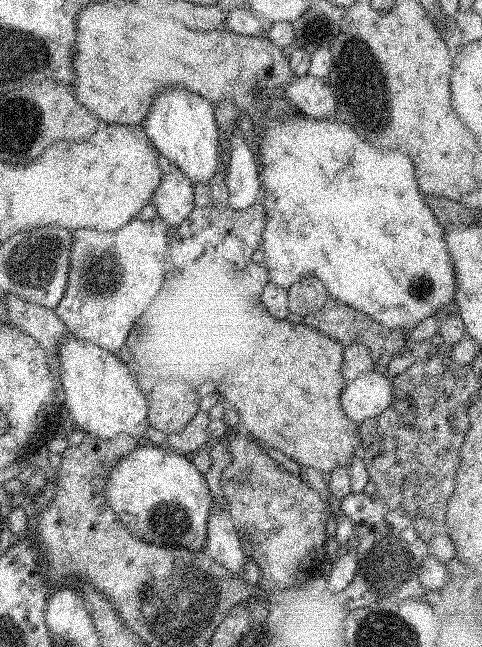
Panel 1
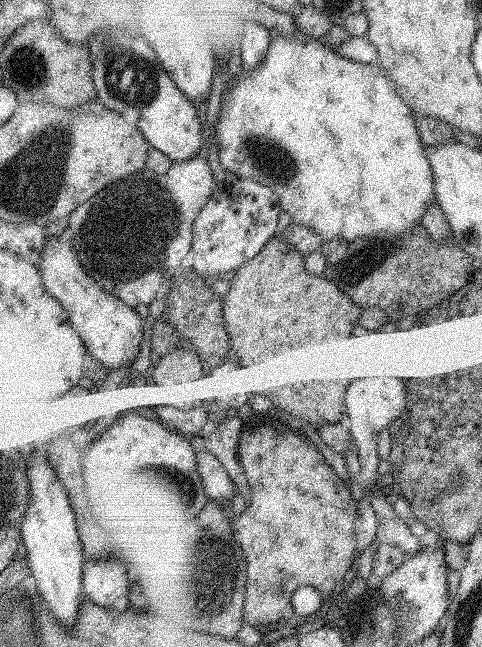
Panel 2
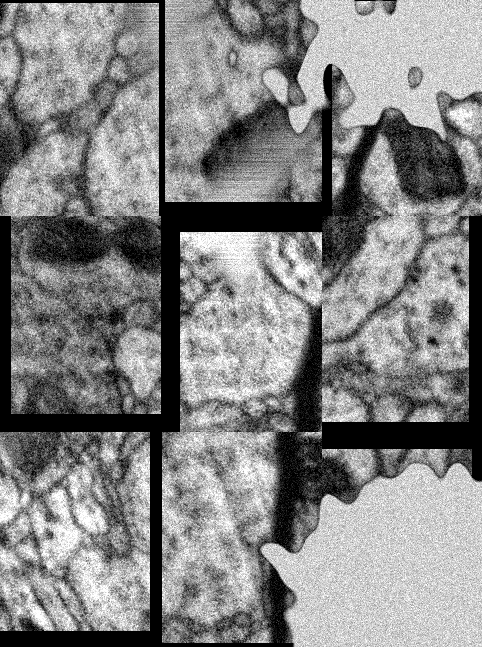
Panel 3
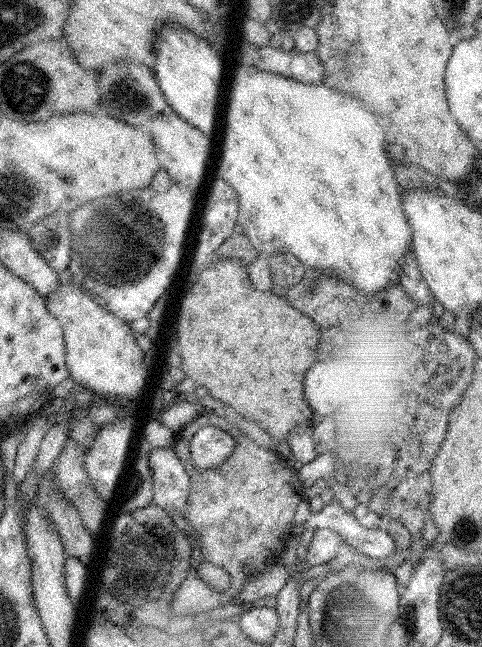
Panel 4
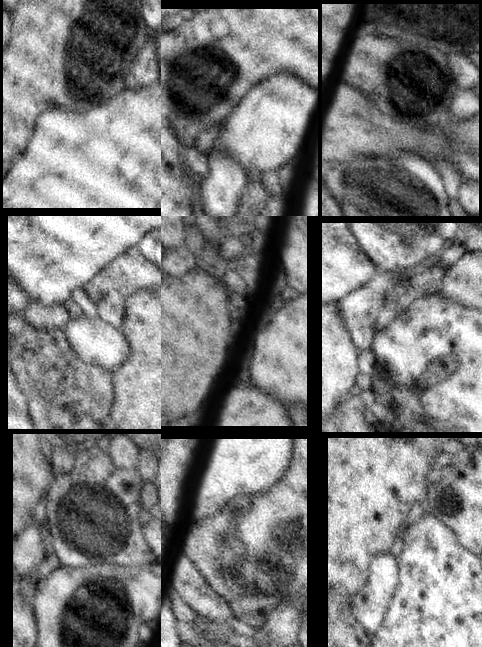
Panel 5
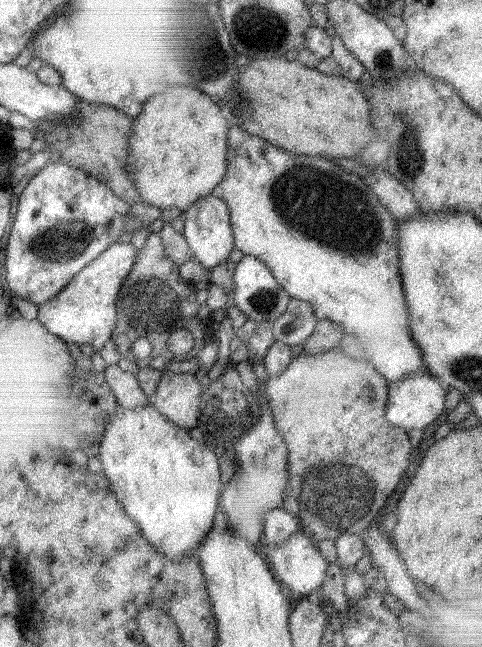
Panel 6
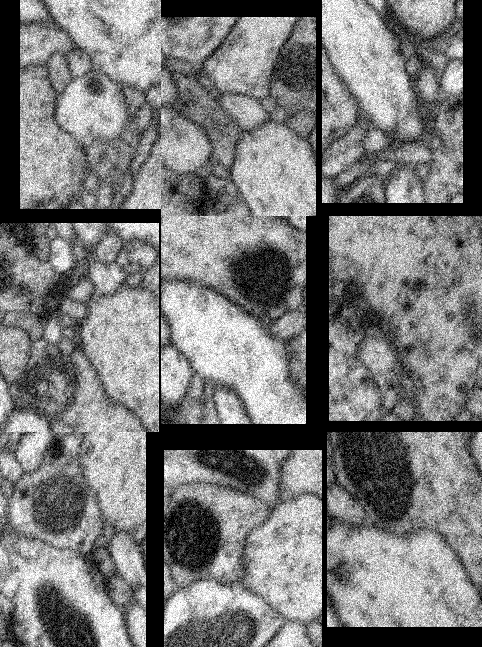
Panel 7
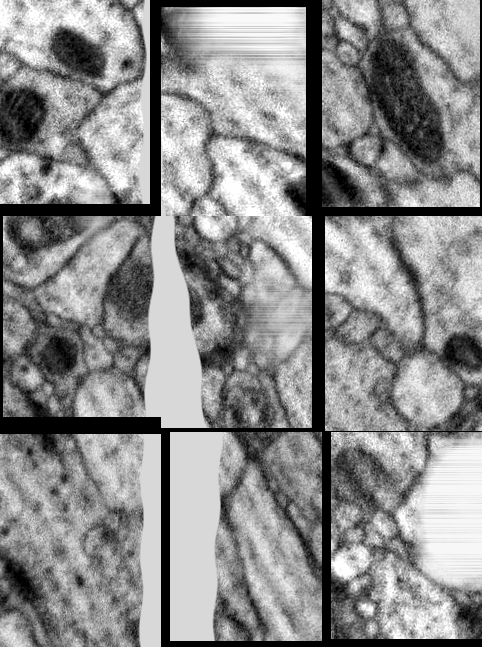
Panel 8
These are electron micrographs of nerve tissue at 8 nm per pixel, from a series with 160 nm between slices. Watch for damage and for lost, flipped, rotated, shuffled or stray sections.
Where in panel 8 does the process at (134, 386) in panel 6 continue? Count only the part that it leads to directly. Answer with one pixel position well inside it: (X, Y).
(95, 354)

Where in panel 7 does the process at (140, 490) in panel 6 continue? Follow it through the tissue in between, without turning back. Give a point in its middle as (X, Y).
(275, 172)

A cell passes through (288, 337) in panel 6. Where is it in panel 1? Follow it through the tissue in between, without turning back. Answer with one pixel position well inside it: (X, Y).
(306, 297)

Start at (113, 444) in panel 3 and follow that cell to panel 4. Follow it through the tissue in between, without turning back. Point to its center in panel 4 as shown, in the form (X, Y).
(374, 544)

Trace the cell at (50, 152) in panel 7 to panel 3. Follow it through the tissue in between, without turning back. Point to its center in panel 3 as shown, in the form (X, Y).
(242, 342)

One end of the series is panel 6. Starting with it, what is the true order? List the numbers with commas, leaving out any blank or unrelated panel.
6, 8, 7, 5, 1, 4, 2, 3

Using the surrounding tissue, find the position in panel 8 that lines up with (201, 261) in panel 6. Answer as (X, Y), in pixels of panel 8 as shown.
(211, 258)

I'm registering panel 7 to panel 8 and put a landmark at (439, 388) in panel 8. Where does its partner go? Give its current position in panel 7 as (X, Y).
(110, 115)

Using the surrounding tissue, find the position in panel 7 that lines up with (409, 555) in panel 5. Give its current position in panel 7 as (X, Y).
(365, 317)

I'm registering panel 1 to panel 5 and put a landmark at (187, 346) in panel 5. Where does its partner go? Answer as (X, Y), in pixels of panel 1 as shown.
(271, 397)

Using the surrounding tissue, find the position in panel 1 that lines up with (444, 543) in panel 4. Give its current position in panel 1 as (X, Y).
(475, 550)

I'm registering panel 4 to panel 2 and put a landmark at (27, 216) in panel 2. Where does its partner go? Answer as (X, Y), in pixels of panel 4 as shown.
(17, 218)

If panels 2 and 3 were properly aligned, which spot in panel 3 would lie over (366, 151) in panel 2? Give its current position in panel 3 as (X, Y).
(127, 171)

